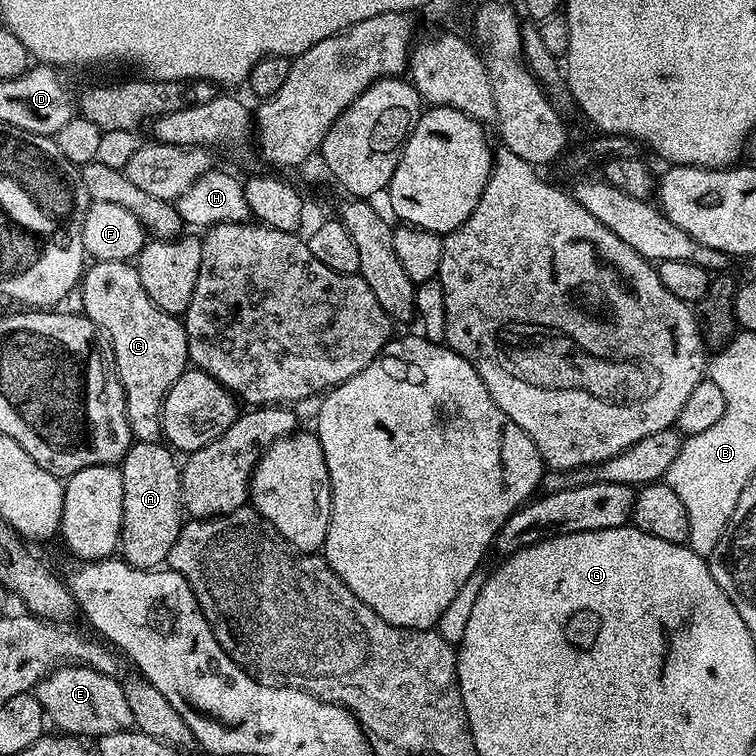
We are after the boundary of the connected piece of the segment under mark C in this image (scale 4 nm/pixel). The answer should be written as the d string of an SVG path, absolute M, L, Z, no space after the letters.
M98 260L89 263L79 285L78 296L79 292L80 300L84 303L83 315L89 316L101 333L106 334L110 345L116 376L124 391L124 409L133 441L157 443L162 436L162 406L166 394L190 364L183 319L166 314L166 310L150 302L150 294L146 294L142 287L142 278L138 278L135 263L126 260Z

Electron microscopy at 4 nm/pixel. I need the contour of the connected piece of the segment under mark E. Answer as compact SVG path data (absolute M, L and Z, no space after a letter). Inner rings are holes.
M61 665L59 668L52 669L36 685L34 694L39 704L43 706L45 717L51 723L53 721L59 727L57 729L67 735L99 738L108 733L127 731L133 725L123 685L115 677L104 675L84 665Z

